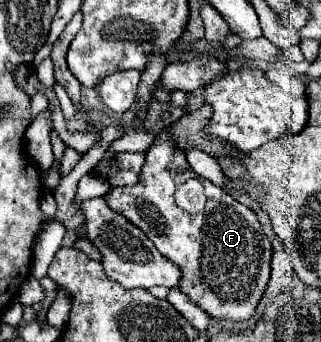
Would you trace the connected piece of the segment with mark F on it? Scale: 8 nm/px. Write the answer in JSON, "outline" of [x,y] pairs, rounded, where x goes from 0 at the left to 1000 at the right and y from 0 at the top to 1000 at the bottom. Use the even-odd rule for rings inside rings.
{"outline":[[[514,371],[489,395],[470,436],[458,442],[458,471],[452,471],[452,494],[439,500],[439,529],[414,547],[346,547],[340,564],[327,570],[327,588],[358,623],[377,623],[389,640],[402,640],[414,658],[427,658],[514,751],[526,751],[539,769],[564,775],[570,810],[564,810],[558,839],[570,857],[589,863],[589,874],[601,886],[626,892],[657,927],[682,927],[682,933],[776,939],[788,927],[794,898],[838,822],[838,775],[844,775],[844,746],[850,746],[844,705],[826,693],[813,652],[801,646],[801,629],[782,611],[751,599],[738,582],[726,582],[707,558],[682,553],[676,541],[664,541],[651,523],[620,518],[589,488],[589,477],[576,465],[576,442],[539,418],[533,371]],[[601,518],[632,535],[639,576],[645,576],[639,611],[620,623],[583,623],[564,605],[551,605],[551,594],[545,594],[551,547]]]}

